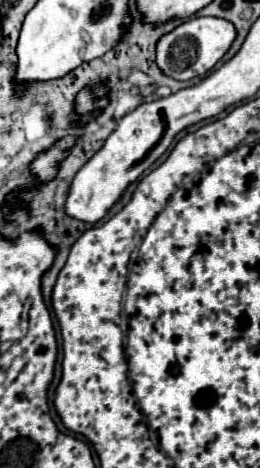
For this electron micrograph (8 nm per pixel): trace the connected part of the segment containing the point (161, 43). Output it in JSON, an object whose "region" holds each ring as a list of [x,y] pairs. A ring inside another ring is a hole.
{"region":[[[216,16],[206,18],[190,18],[176,26],[172,32],[164,34],[156,44],[156,62],[166,76],[174,80],[192,80],[196,76],[204,76],[216,62],[230,50],[236,38],[236,28],[232,22]]]}

